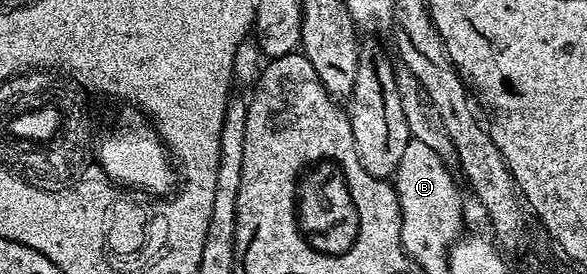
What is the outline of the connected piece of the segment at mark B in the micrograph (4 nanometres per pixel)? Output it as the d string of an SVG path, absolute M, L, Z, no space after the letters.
M409 140L406 154L394 173L396 197L400 199L400 220L466 220L466 212L460 209L460 192L452 181L452 172L444 157L435 153L426 142Z

